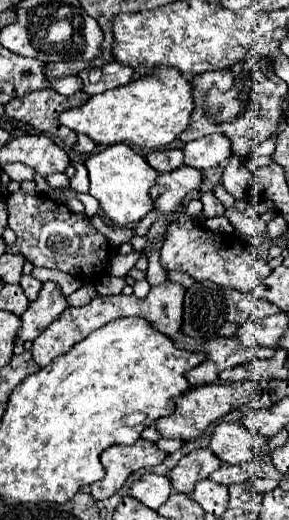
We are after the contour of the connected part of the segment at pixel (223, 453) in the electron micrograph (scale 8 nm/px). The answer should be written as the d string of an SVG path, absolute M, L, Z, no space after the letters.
M221 422L215 426L209 450L227 464L243 464L267 446L265 438L243 428L241 422Z

